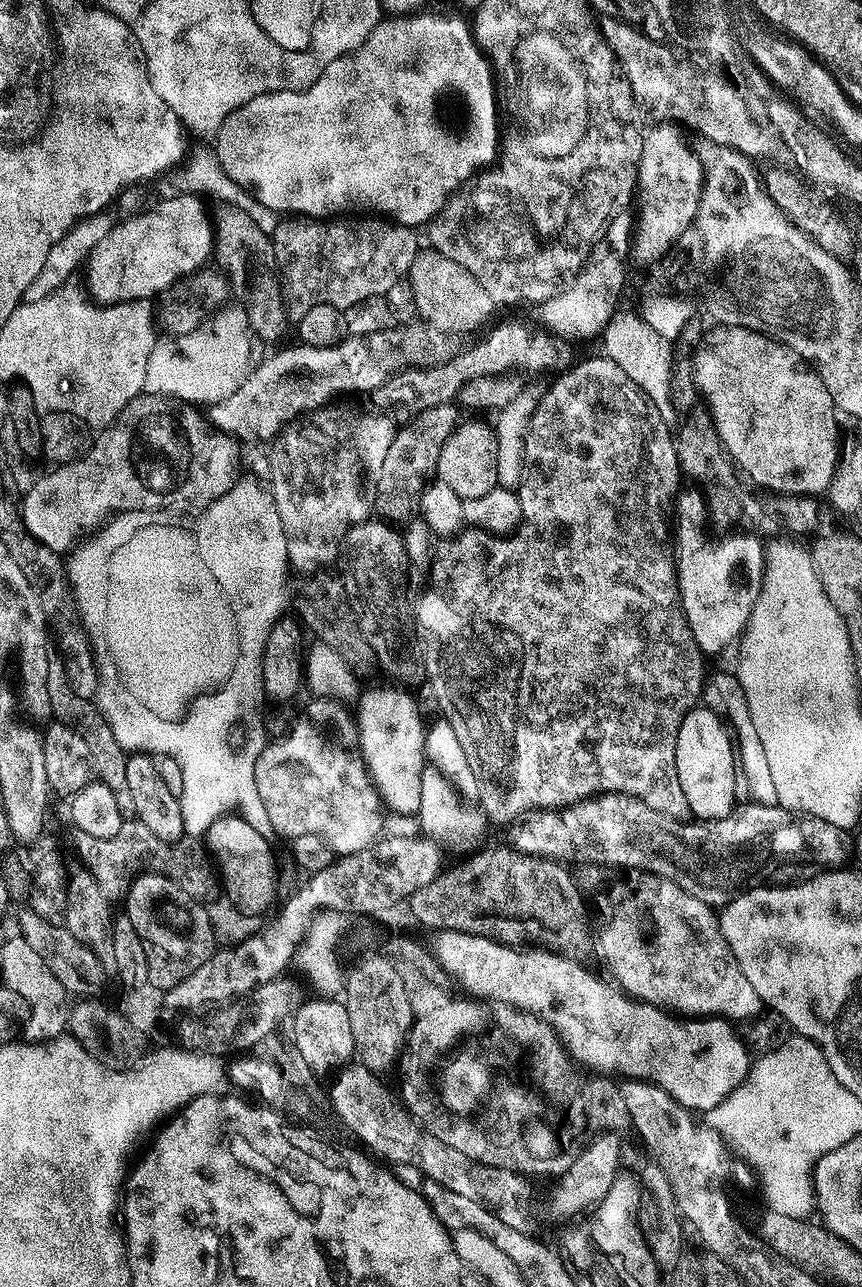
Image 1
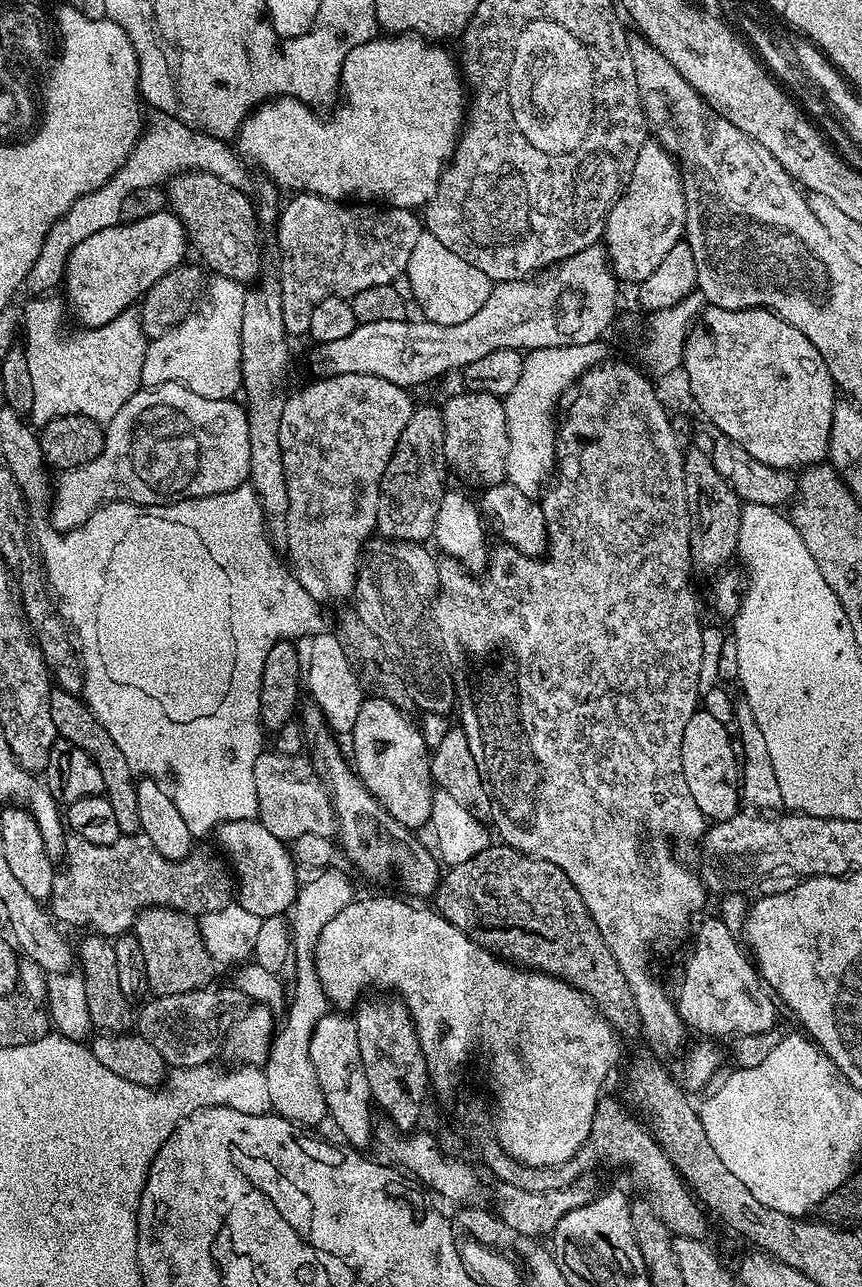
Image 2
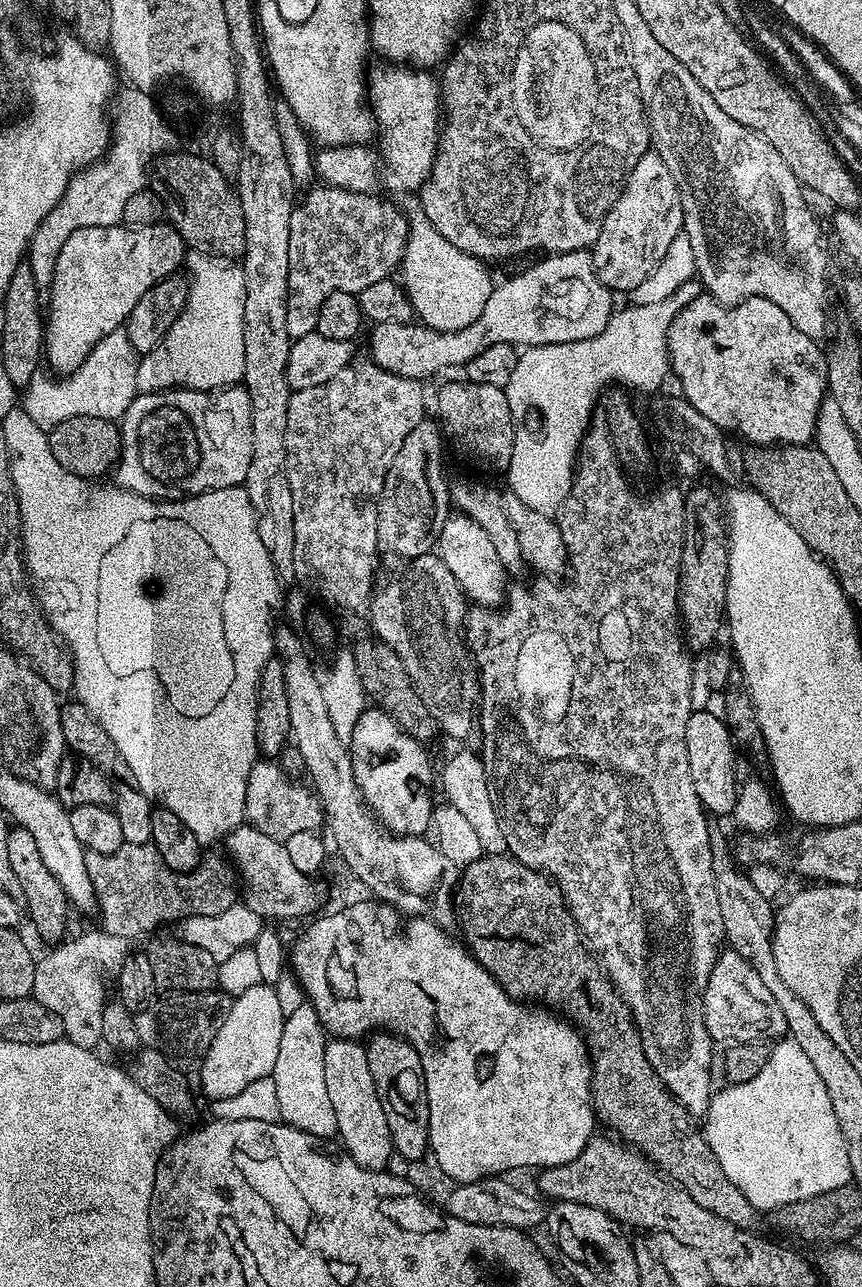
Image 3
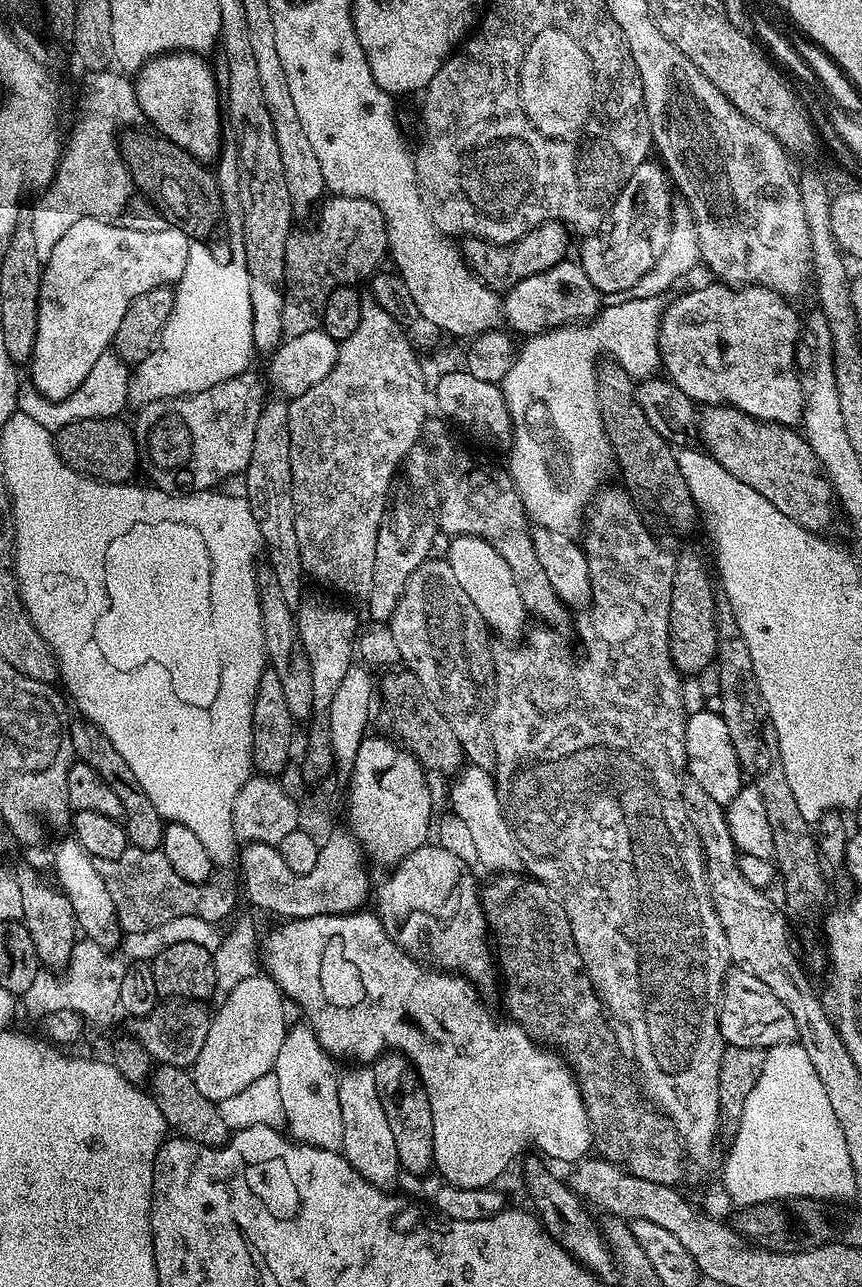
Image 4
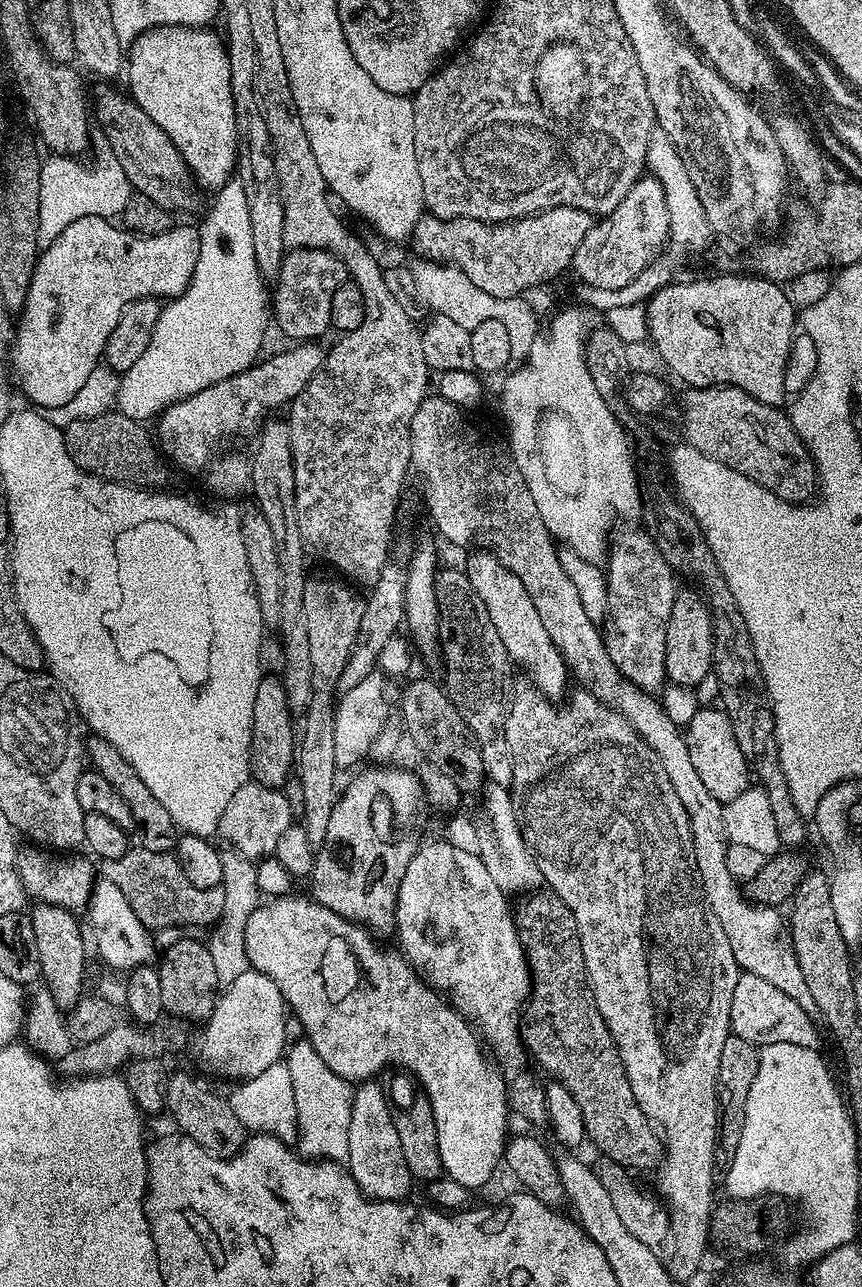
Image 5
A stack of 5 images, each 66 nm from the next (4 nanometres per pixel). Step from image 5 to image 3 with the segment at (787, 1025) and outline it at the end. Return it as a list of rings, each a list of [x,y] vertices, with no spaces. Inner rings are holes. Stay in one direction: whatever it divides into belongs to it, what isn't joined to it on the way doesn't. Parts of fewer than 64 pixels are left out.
[[[731,950],[721,951],[716,958],[716,965],[712,967],[710,978],[706,982],[702,993],[702,1007],[704,1010],[704,1025],[713,1041],[731,1042],[734,1044],[758,1044],[761,1042],[776,1042],[787,1033],[786,1017],[782,1014],[782,1009],[778,1007],[778,1002],[774,1002],[774,994],[766,990],[766,982],[758,978],[754,966],[742,958],[742,954]]]

